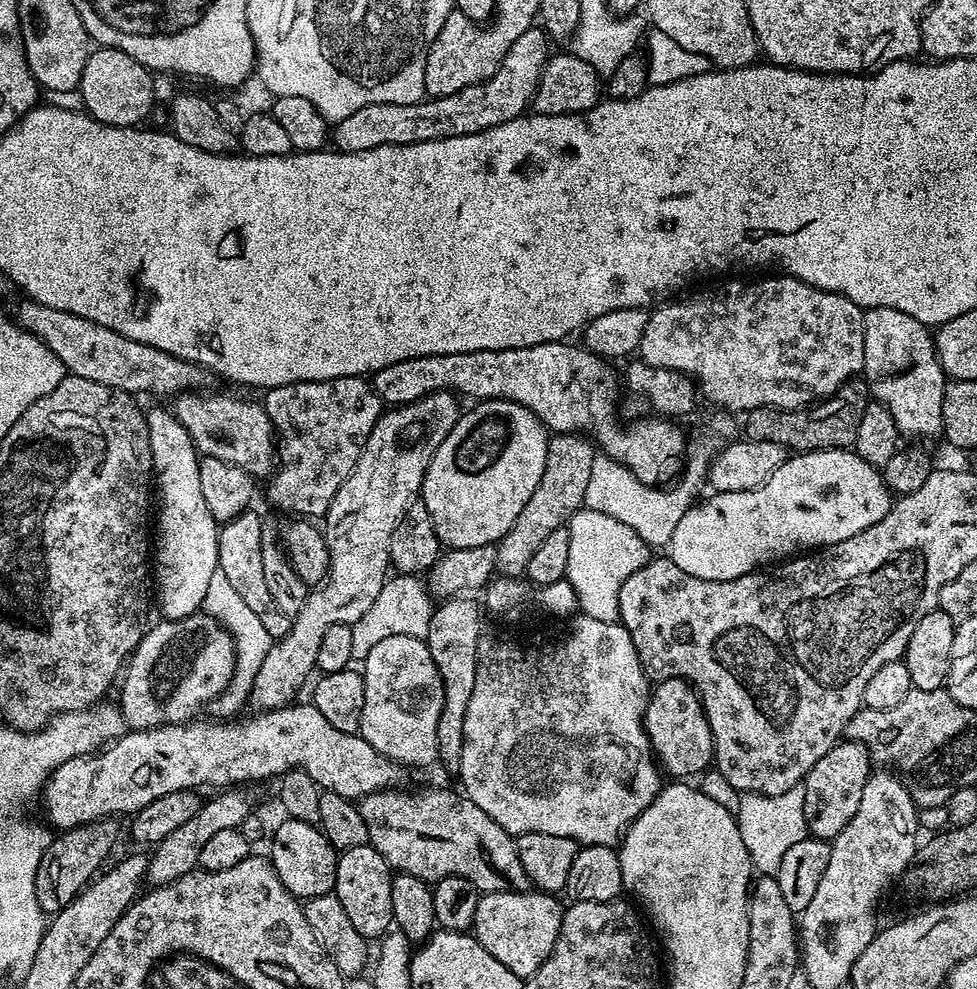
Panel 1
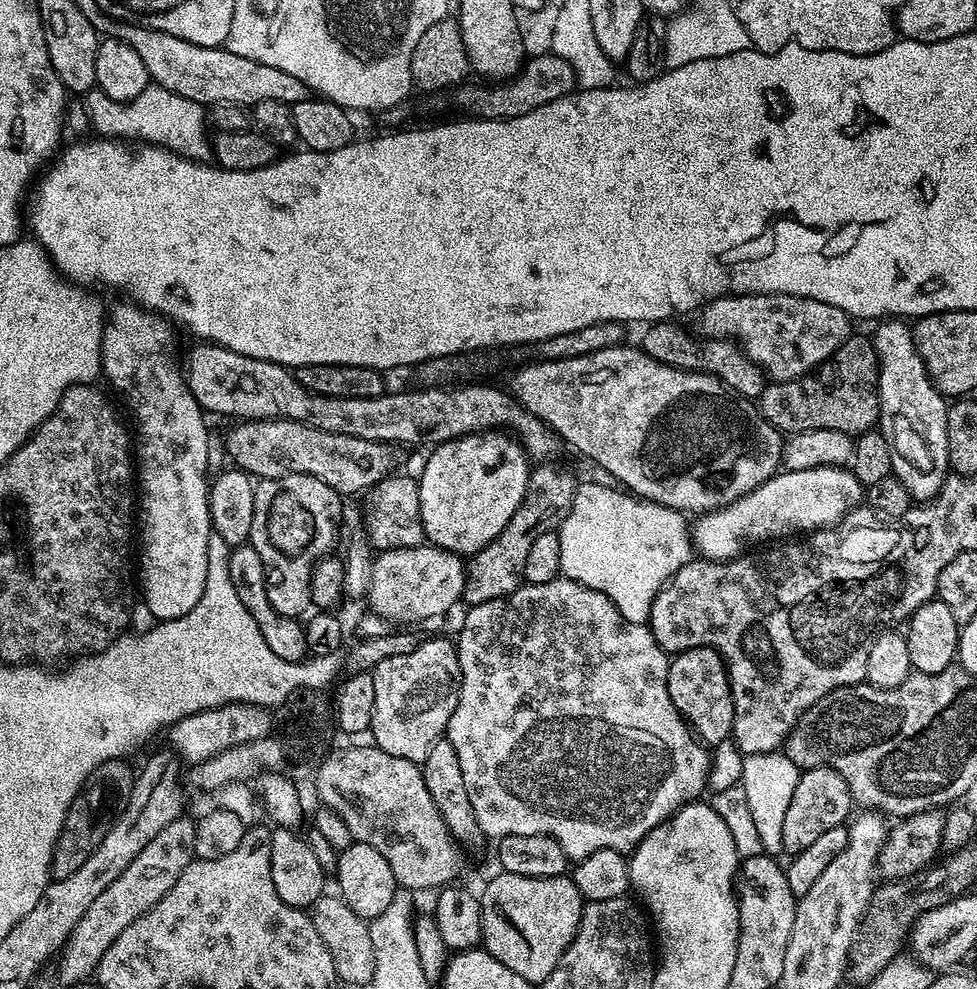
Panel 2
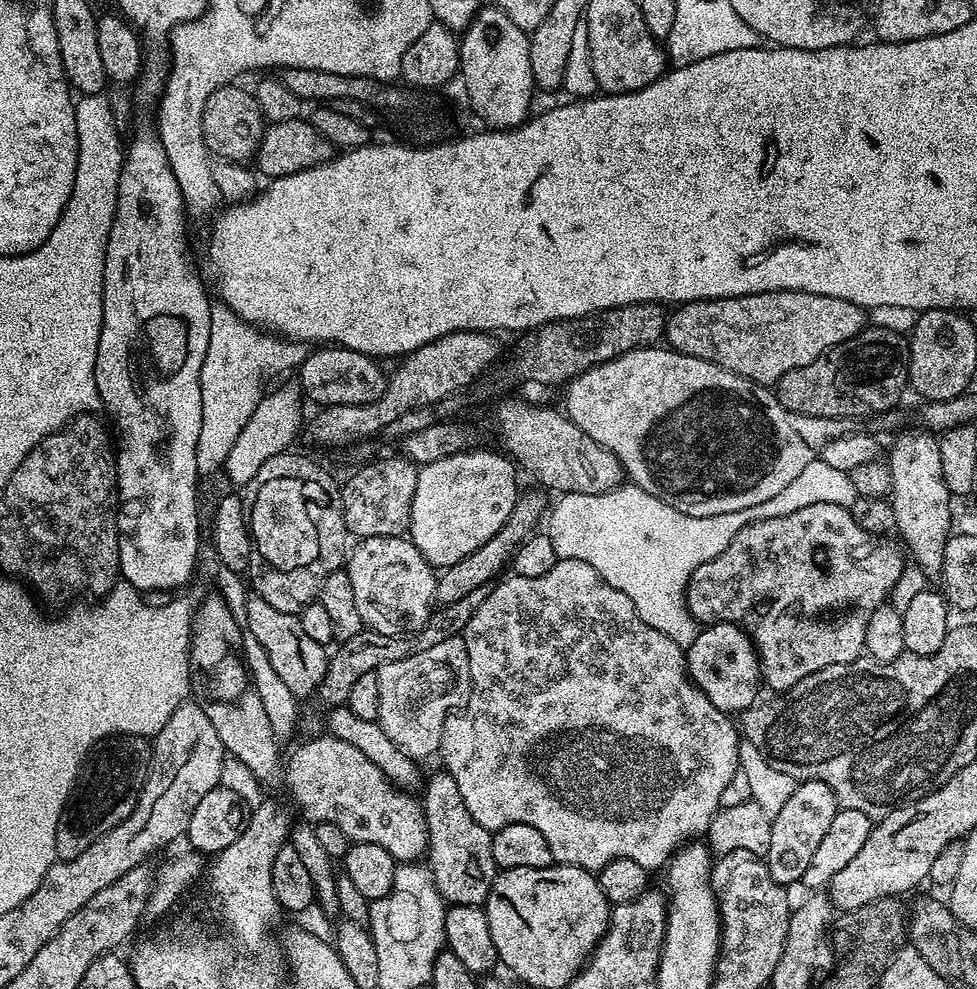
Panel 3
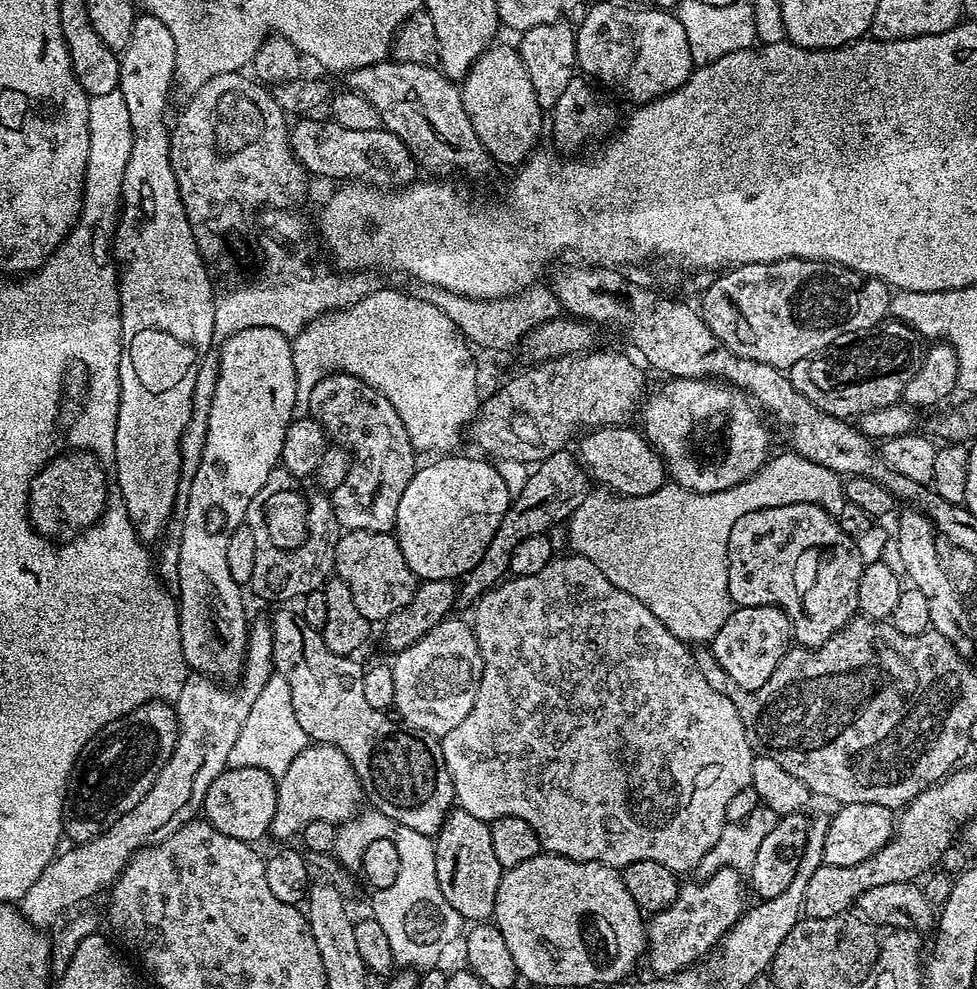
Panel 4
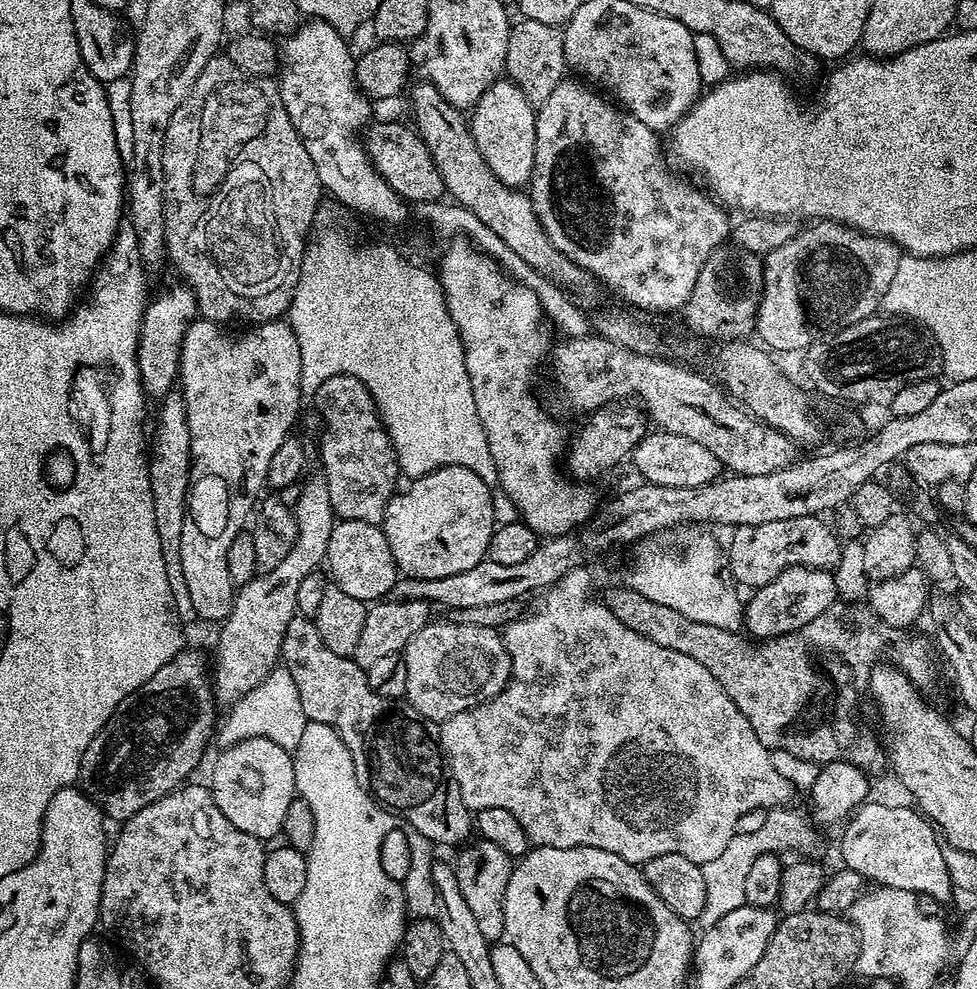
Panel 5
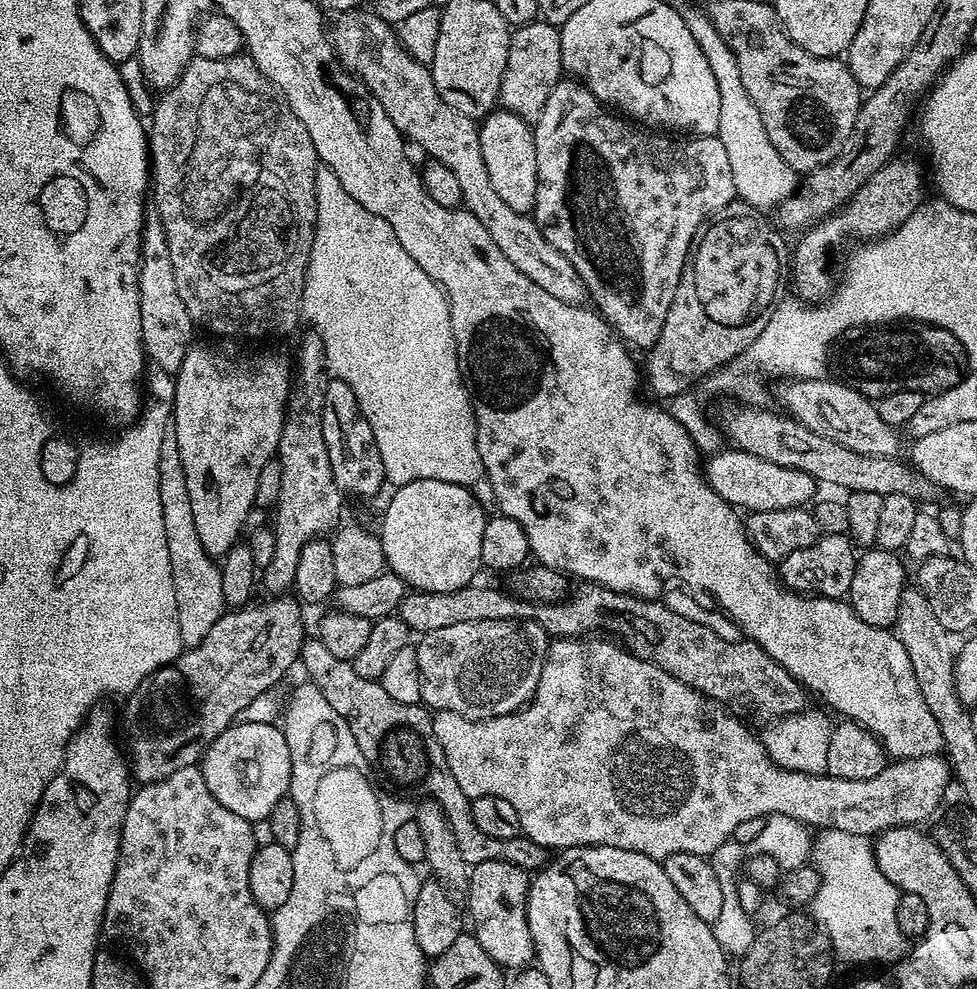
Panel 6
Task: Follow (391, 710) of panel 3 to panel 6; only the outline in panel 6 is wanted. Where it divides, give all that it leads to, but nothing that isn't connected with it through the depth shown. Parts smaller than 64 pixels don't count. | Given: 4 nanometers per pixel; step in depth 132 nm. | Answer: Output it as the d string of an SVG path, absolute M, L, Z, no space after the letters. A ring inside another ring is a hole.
M533 620L462 622L458 626L445 626L442 630L423 633L419 640L415 649L422 678L421 701L429 709L462 714L471 720L505 716L524 707L536 692L550 643L544 627Z

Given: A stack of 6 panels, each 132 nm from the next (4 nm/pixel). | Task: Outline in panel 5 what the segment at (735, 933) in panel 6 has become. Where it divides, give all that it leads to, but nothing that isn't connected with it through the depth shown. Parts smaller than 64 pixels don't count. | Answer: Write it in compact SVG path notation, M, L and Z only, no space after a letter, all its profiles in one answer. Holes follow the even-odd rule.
M781 806L768 810L766 819L757 831L749 834L735 834L727 842L726 847L716 858L701 865L703 878L706 883L706 906L699 918L699 925L708 929L722 917L746 904L744 887L746 875L754 861L764 854L783 854L794 848L800 850L801 855L811 855L816 848L816 834L807 826L805 820L794 809Z

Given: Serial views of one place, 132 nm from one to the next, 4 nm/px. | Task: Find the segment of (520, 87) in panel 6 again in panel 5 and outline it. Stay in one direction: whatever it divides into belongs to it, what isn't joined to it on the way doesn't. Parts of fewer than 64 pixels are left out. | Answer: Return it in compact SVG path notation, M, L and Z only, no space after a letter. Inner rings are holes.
M523 18L517 19L510 27L510 38L506 50L504 71L507 79L526 94L526 98L534 106L546 102L550 98L554 86L558 86L566 76L564 62L564 34L555 24L534 22Z

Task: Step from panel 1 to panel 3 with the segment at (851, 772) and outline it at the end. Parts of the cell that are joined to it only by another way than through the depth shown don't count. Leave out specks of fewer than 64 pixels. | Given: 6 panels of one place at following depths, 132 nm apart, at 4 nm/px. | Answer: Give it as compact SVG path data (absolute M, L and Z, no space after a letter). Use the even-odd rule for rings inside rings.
M821 780L799 781L789 801L771 819L770 845L765 854L764 861L767 869L770 870L770 876L774 879L774 882L791 886L792 883L799 883L803 879L807 866L810 866L811 856L818 850L818 845L822 842L823 835L829 830L830 823L836 817L837 811L836 795L826 786L826 782Z

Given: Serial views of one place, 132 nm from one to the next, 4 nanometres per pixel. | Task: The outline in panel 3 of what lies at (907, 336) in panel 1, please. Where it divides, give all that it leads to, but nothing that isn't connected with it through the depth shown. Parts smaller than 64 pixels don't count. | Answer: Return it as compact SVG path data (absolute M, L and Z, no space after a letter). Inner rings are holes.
M927 430L915 431L902 433L892 444L890 499L896 519L896 532L904 539L903 547L907 555L916 559L917 566L924 568L926 575L936 578L940 574L946 542L953 531L953 501L942 478L942 458L938 458L937 437Z

